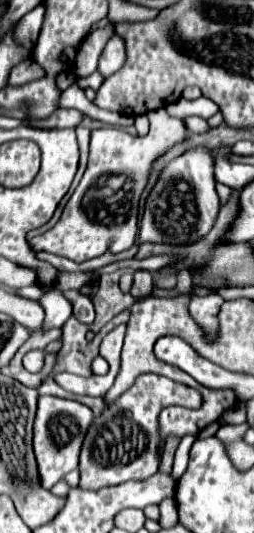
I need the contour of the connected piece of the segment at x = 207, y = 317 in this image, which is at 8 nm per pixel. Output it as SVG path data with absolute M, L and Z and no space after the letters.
M217 293L213 295L205 295L205 297L193 297L189 311L193 315L193 319L205 329L207 335L215 335L217 331L217 311L223 303L223 297L219 297Z

